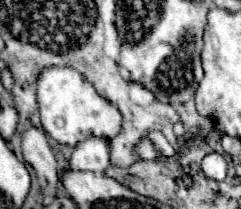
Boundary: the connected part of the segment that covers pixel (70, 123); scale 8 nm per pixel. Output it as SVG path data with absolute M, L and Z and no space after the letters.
M46 68L38 76L38 108L44 130L64 146L76 146L78 142L98 136L112 140L122 132L122 114L116 104L96 92L96 88L74 68Z

